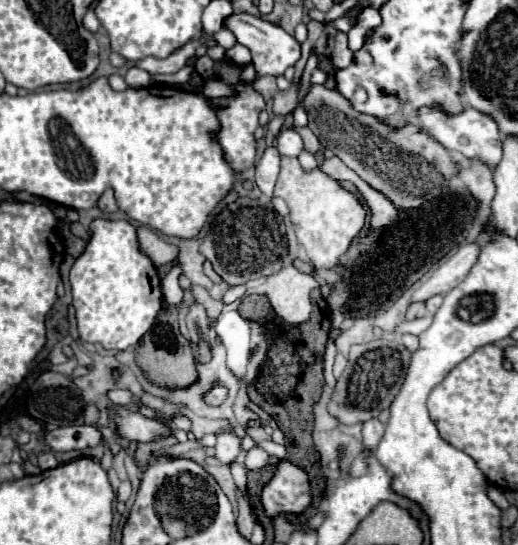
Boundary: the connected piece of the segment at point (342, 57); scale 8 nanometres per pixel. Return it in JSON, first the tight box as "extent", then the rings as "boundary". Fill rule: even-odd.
{"extent":[332,34,354,76],"boundary":[[[338,34],[336,36],[336,44],[334,44],[334,50],[332,50],[332,76],[338,72],[338,70],[342,70],[342,68],[348,68],[352,62],[350,62],[350,58],[352,58],[354,54],[348,50],[348,44],[346,44],[346,34]]]}

